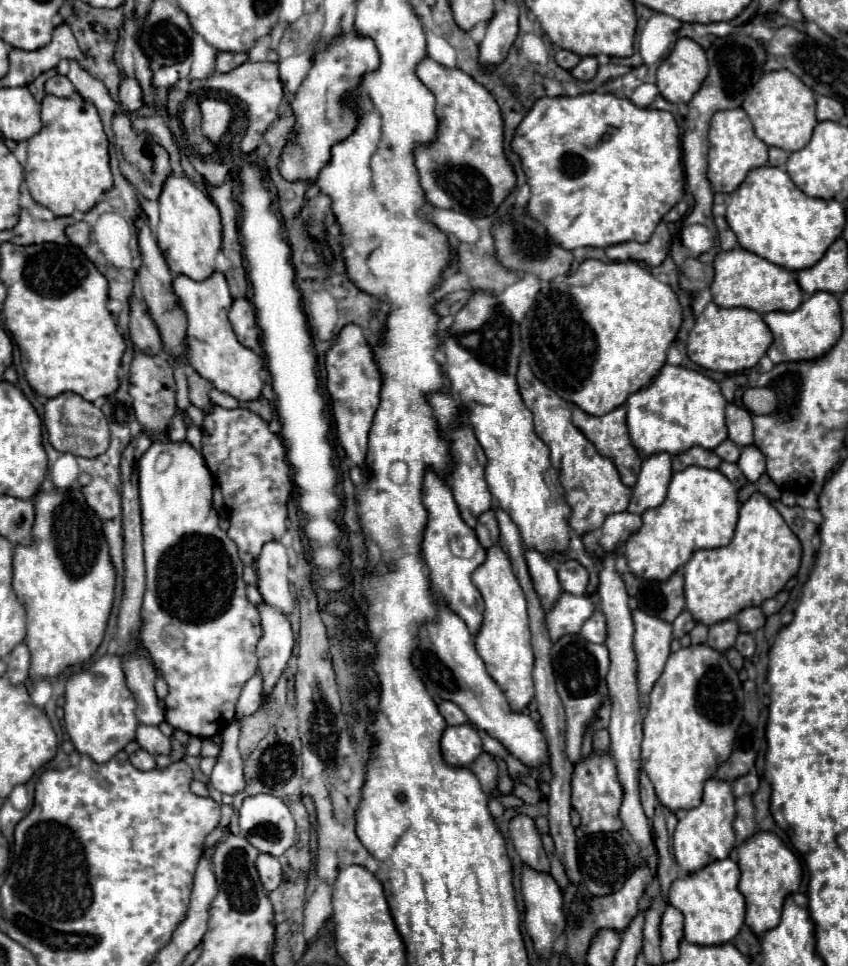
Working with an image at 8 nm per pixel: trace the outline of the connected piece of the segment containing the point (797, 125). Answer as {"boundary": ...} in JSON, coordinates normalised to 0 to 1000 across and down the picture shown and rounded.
{"boundary":[[[922,71],[922,73],[908,73],[901,76],[889,92],[880,98],[880,105],[875,107],[875,113],[882,117],[892,142],[899,144],[906,152],[920,152],[929,158],[936,158],[946,154],[962,131],[962,102],[955,90],[950,90],[936,76]]]}

